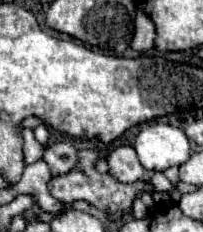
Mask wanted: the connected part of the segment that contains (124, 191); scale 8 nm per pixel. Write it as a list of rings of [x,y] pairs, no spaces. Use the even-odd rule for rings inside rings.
[[[79,149],[77,151],[77,165],[65,173],[65,175],[57,175],[57,177],[51,177],[49,181],[49,191],[55,199],[63,201],[63,203],[73,203],[73,201],[87,201],[89,205],[101,209],[101,211],[107,211],[107,213],[127,213],[131,211],[131,205],[135,201],[135,197],[143,195],[143,193],[151,193],[153,199],[157,203],[165,203],[169,201],[169,193],[159,193],[159,191],[153,191],[149,183],[143,183],[143,181],[135,181],[135,183],[121,183],[117,181],[115,177],[111,177],[109,173],[99,173],[95,169],[95,163],[99,159],[99,151],[93,151],[93,149]]]

